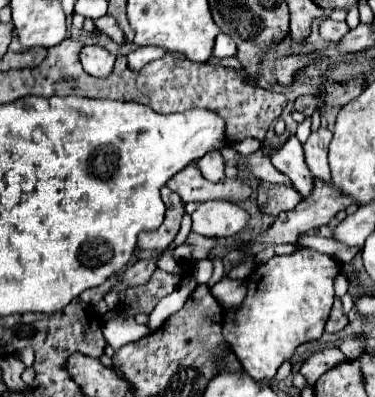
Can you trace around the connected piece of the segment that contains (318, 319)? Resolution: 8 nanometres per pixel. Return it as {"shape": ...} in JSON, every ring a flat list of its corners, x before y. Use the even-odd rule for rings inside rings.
{"shape":[[297,245,295,253,283,255,283,257,275,255,273,259,259,265,251,273,249,293,235,315,235,323,225,323,222,327,222,334,225,341,231,343,233,353,243,363,247,373,253,375,253,379,257,379,257,381,271,379,277,373,279,365,283,361,287,361,301,343,311,341,311,339,319,339,323,335,329,311,335,301,333,279,339,275,339,271,341,271,341,265,333,257]]}

